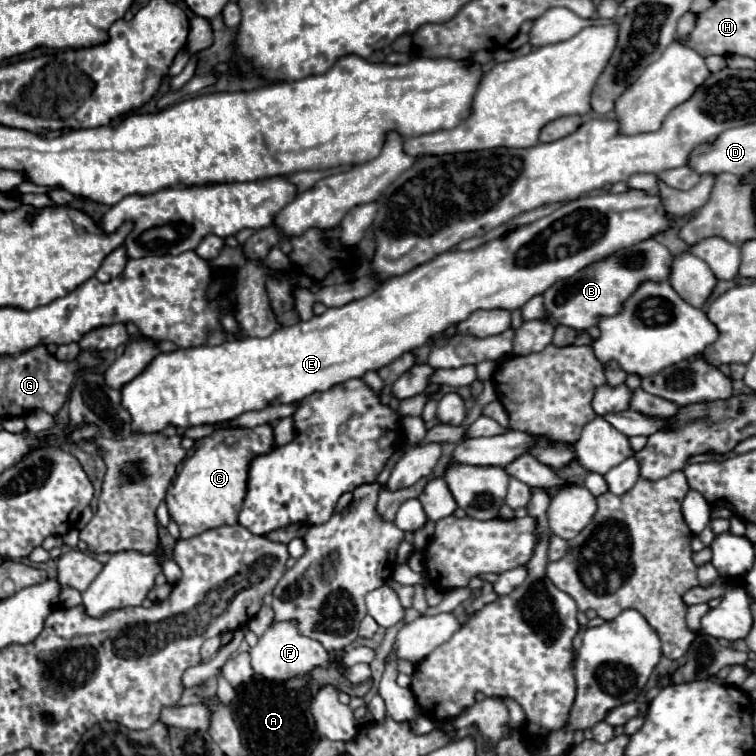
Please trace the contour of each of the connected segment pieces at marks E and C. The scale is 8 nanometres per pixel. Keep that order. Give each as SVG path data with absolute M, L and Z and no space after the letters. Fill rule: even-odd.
M625 191L621 195L605 193L569 201L555 213L535 223L523 225L499 239L487 241L473 251L441 253L409 273L391 277L377 291L363 299L355 299L341 307L329 307L323 315L315 315L309 321L299 321L291 327L281 327L265 339L227 339L221 345L201 345L159 353L133 381L121 387L121 407L129 411L131 429L135 433L157 433L167 425L215 425L217 421L227 421L247 411L295 403L295 399L303 399L315 391L327 391L337 383L345 383L347 379L363 377L365 371L379 371L379 367L385 367L399 355L425 345L433 335L443 333L453 323L461 323L477 309L501 307L511 311L515 307L523 307L533 295L543 293L555 281L575 275L589 263L615 253L619 247L629 247L643 239L655 237L671 223L673 221L665 213L661 199L643 191Z
M259 425L253 429L219 429L213 431L209 437L197 441L193 445L193 455L185 459L165 497L169 515L177 521L181 529L181 539L195 537L221 525L235 525L247 493L249 463L255 455L265 455L273 451L273 447L275 441L271 425ZM229 439L233 441L227 443ZM191 459L195 459L195 463Z

